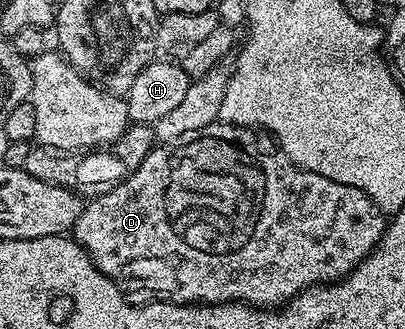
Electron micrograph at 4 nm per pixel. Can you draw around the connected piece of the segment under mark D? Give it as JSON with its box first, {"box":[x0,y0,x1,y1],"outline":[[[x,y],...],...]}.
{"box":[73,123,388,307],"outline":[[[216,123],[201,127],[198,131],[189,131],[176,141],[160,144],[151,150],[146,158],[140,160],[118,183],[112,184],[107,194],[92,196],[86,202],[73,230],[74,240],[90,254],[95,266],[111,278],[134,304],[141,306],[153,301],[172,303],[206,303],[215,297],[220,303],[246,303],[256,307],[275,307],[296,297],[303,289],[312,285],[334,283],[343,280],[347,274],[356,269],[372,253],[383,230],[387,227],[388,218],[357,187],[325,179],[308,169],[300,169],[290,161],[276,144],[274,137],[263,131],[243,128],[239,125]]]}

